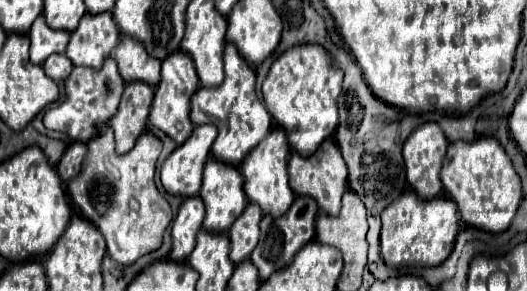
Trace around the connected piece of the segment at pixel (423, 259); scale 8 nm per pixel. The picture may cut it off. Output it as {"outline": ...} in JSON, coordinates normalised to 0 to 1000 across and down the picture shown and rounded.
{"outline":[[[769,656],[750,698],[734,704],[723,732],[723,876],[738,918],[787,911],[818,918],[841,904],[860,863],[863,814],[871,801],[871,725],[863,691],[833,670],[822,684],[799,684],[787,656]]]}

